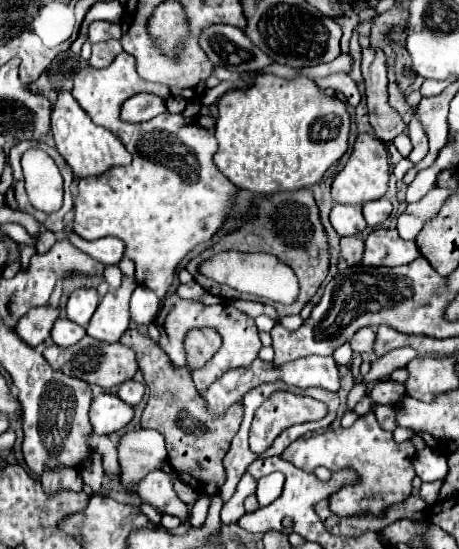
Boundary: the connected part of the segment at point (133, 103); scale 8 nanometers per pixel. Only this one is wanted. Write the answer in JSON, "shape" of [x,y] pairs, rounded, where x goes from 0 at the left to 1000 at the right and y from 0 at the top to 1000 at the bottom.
{"shape":[[[303,169],[264,191],[264,217],[281,224],[312,224],[346,206],[359,206],[359,184],[342,173]]]}

